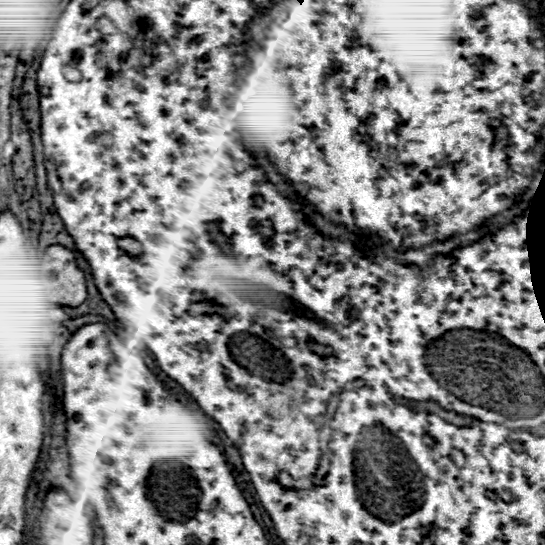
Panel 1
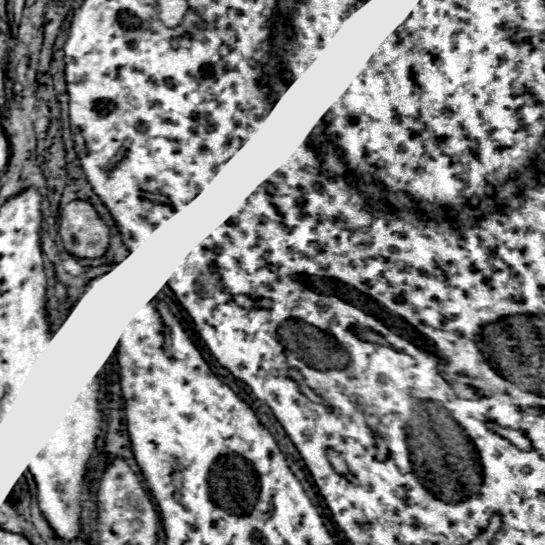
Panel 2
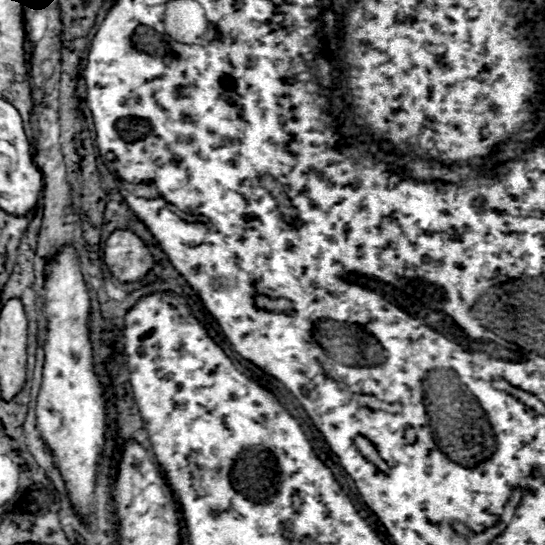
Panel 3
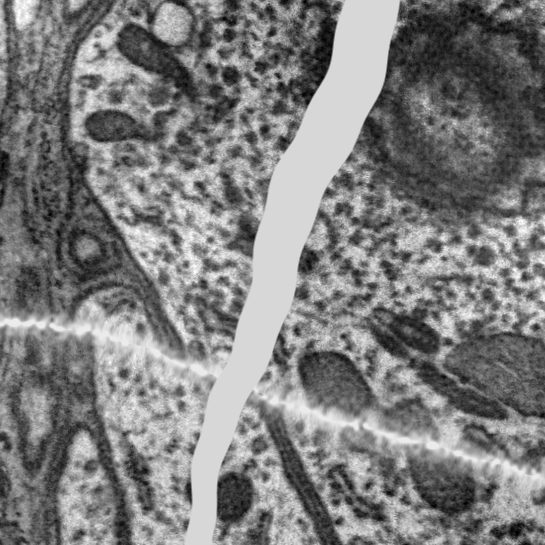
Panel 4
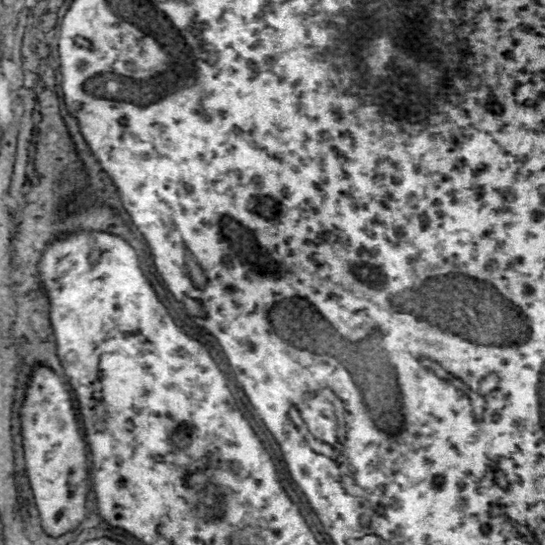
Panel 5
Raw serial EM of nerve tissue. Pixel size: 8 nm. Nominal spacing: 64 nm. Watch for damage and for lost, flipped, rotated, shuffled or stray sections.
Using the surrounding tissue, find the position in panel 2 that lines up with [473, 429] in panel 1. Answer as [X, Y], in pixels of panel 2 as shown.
[538, 418]

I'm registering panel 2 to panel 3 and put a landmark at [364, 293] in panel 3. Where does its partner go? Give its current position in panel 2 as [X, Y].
[342, 301]

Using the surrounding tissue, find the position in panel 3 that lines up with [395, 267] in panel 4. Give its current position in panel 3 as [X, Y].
[395, 224]

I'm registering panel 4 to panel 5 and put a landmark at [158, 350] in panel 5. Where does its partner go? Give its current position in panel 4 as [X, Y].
[184, 397]

